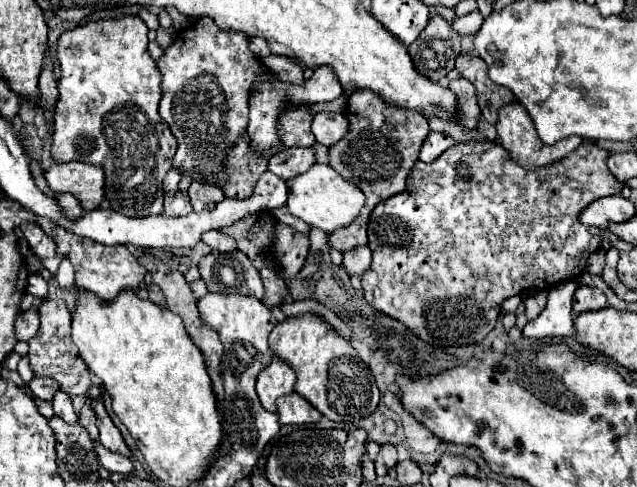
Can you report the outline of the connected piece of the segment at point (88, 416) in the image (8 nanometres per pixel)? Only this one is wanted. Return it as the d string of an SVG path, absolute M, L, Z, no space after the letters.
M87 402L87 404L83 406L83 410L81 410L81 414L79 414L79 424L85 426L85 430L89 432L89 436L97 440L97 436L99 436L99 430L97 430L97 426L95 426L97 416L95 416L95 412L93 412L93 408L91 408L89 404L91 404L91 402Z

